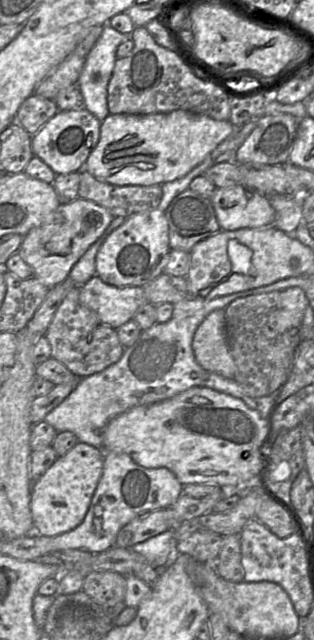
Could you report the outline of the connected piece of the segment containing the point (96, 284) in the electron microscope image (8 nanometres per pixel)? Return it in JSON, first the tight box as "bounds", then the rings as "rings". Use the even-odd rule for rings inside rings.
{"bounds":[80,274,148,330],"rings":[[[97,274],[80,286],[80,303],[95,312],[100,321],[117,330],[120,326],[133,320],[139,307],[148,303],[143,287],[116,287],[105,283]]]}

